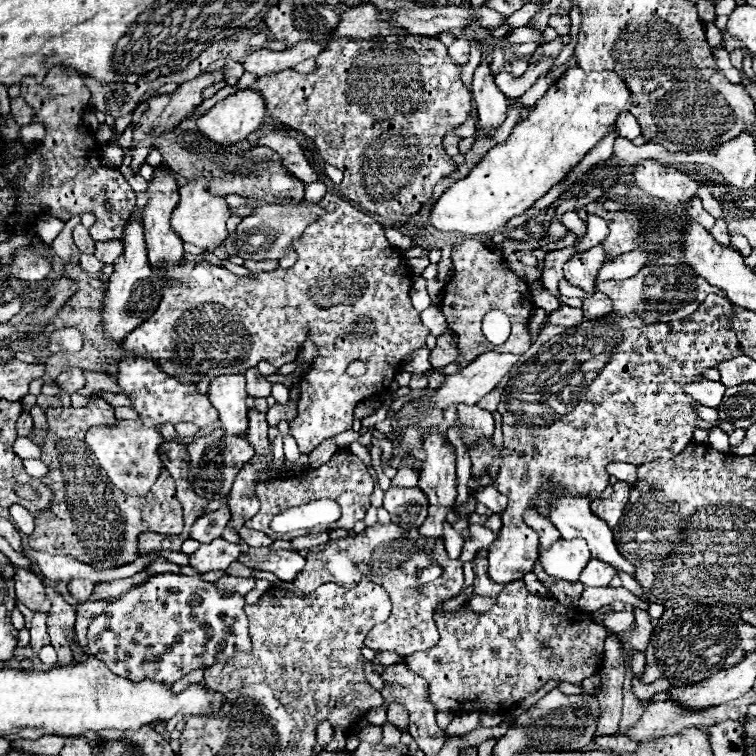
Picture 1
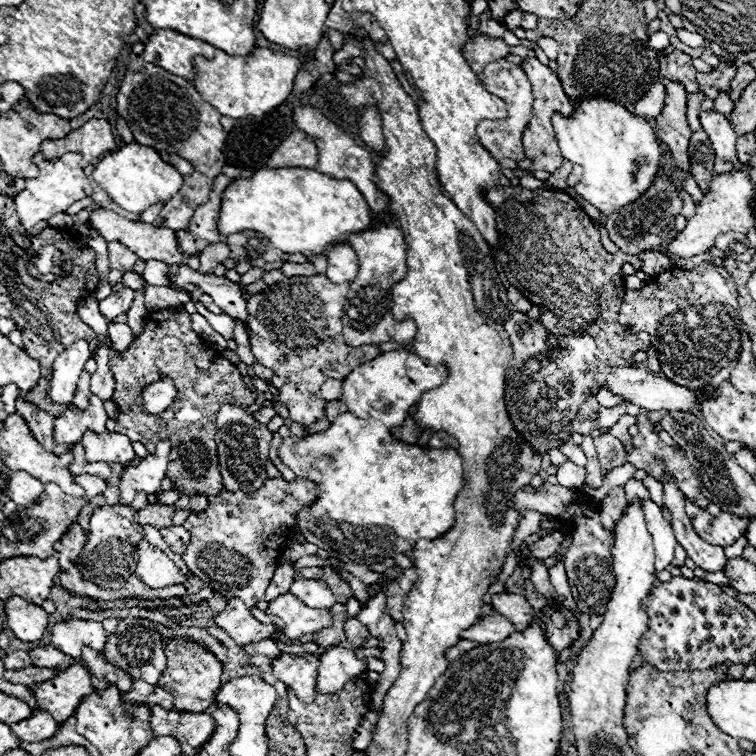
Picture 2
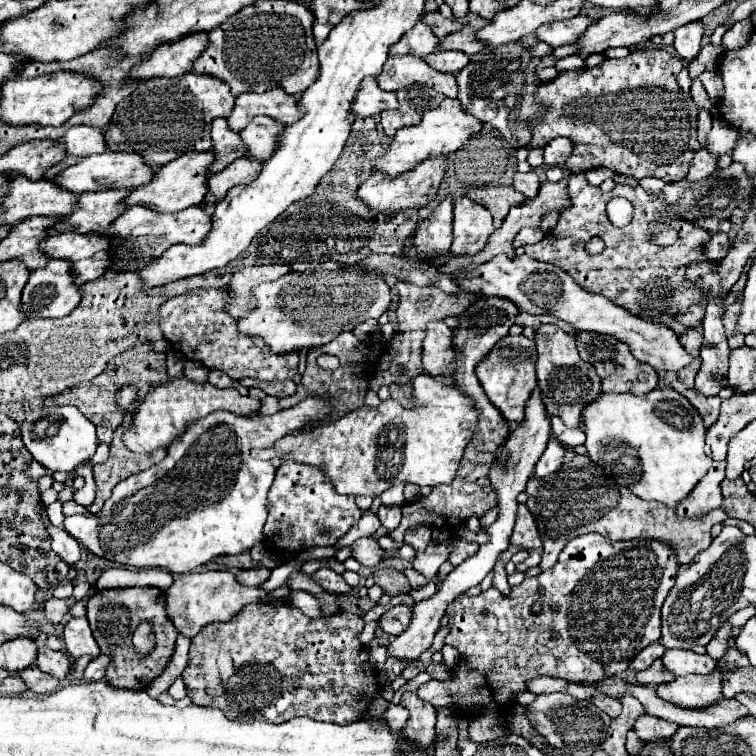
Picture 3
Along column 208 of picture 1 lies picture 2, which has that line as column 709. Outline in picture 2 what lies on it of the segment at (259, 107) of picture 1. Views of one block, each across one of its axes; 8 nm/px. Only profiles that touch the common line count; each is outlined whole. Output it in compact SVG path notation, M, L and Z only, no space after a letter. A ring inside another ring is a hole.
M706 110L706 112L700 112L700 124L702 124L704 132L708 134L714 154L716 154L714 172L716 174L732 172L734 166L738 164L738 158L736 158L738 134L734 132L730 120L720 112Z

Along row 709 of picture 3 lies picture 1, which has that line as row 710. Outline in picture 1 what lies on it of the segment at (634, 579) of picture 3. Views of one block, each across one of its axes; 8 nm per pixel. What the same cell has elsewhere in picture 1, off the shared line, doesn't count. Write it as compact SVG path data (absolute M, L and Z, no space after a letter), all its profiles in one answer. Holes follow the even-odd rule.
M524 580L508 582L496 604L486 614L472 612L468 604L452 612L436 612L434 622L440 632L440 642L426 652L408 654L406 666L428 682L428 700L434 704L436 712L508 712L514 704L538 692L548 680L580 686L586 676L592 676L600 670L604 660L606 628L596 624L592 616L574 614L580 614L580 610L570 610L558 604L552 596L542 598L528 592Z

